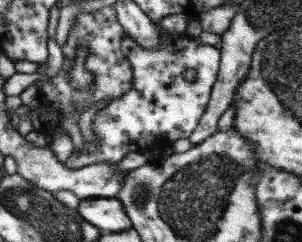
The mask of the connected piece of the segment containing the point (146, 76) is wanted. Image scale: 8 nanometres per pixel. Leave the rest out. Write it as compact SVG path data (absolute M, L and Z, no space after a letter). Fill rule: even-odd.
M160 22L156 26L160 30L161 40L163 41L161 48L157 48L157 50L147 50L147 48L138 44L136 40L133 40L127 32L124 34L121 51L131 63L135 73L132 89L120 99L107 103L106 107L96 112L91 128L98 138L98 143L90 143L86 140L83 150L73 153L65 163L71 170L79 170L98 162L118 163L122 158L128 156L130 152L147 153L152 148L159 153L165 147L171 147L176 140L189 139L192 136L192 132L199 126L200 118L204 116L207 105L211 102L211 95L216 82L219 82L221 50L210 46L210 44L202 44L199 37L192 41L186 36L167 34L160 27ZM190 69L196 70L195 80L192 82L186 80L186 76L184 76L186 70Z

